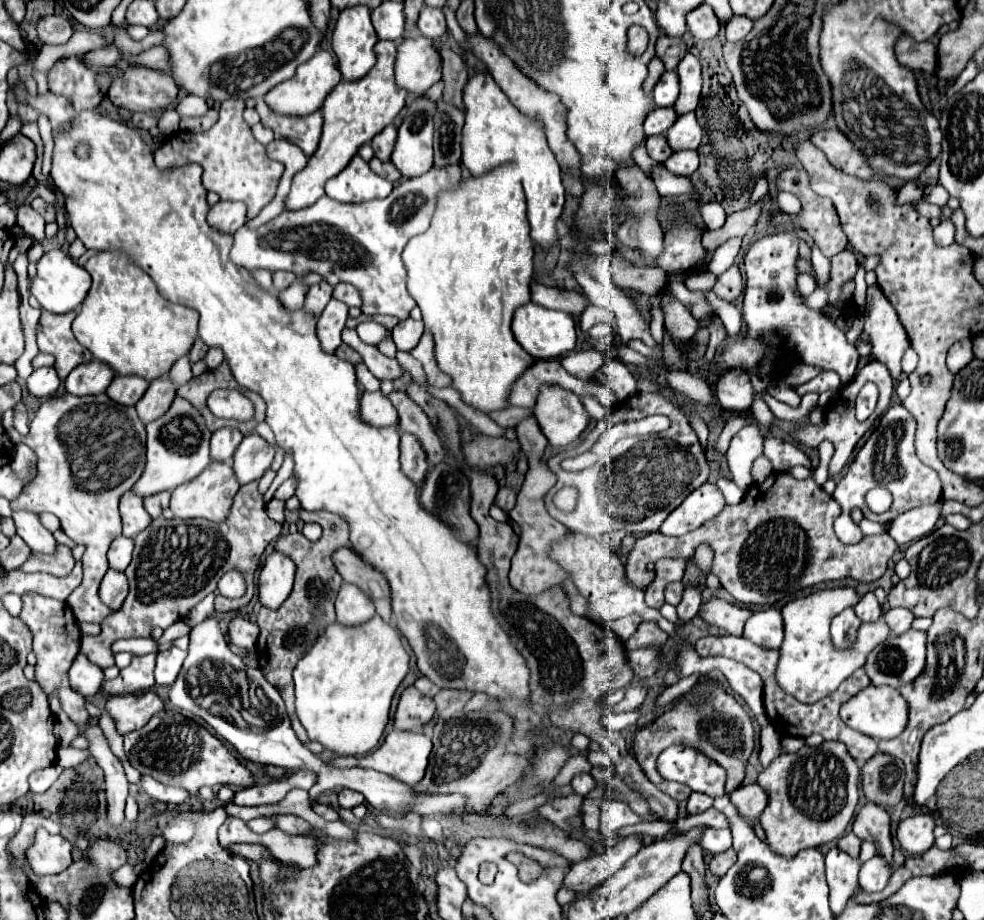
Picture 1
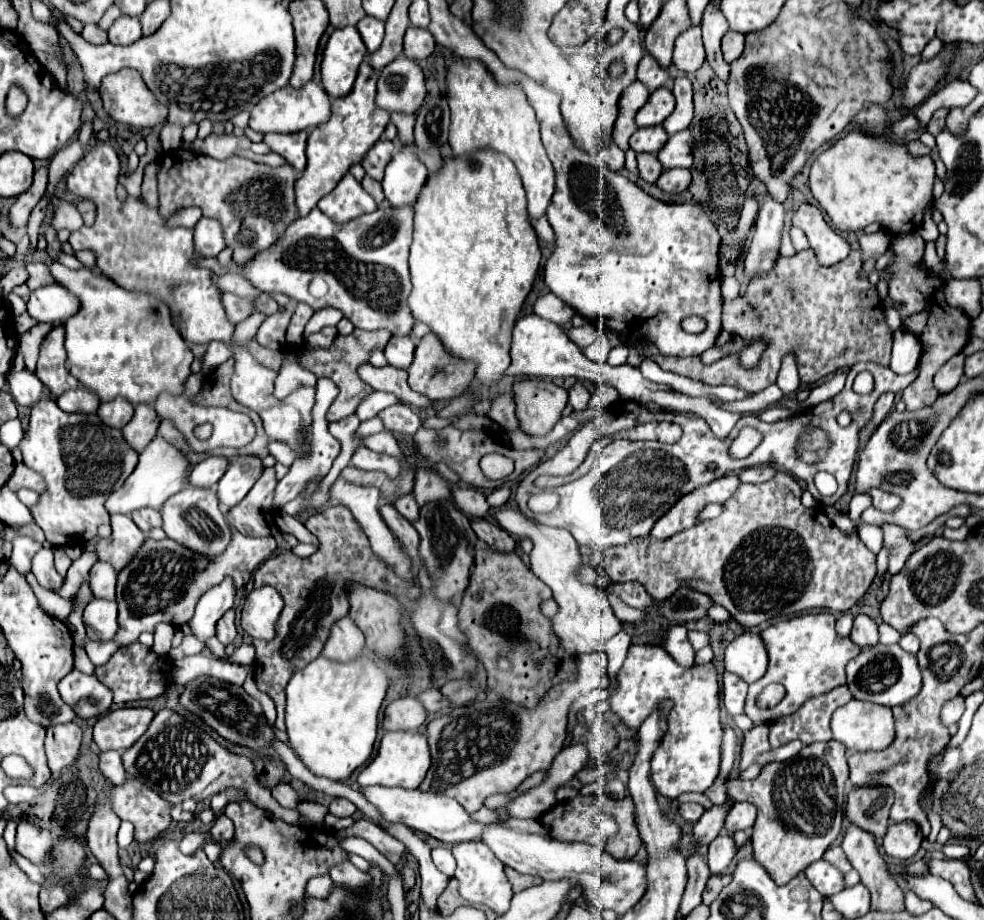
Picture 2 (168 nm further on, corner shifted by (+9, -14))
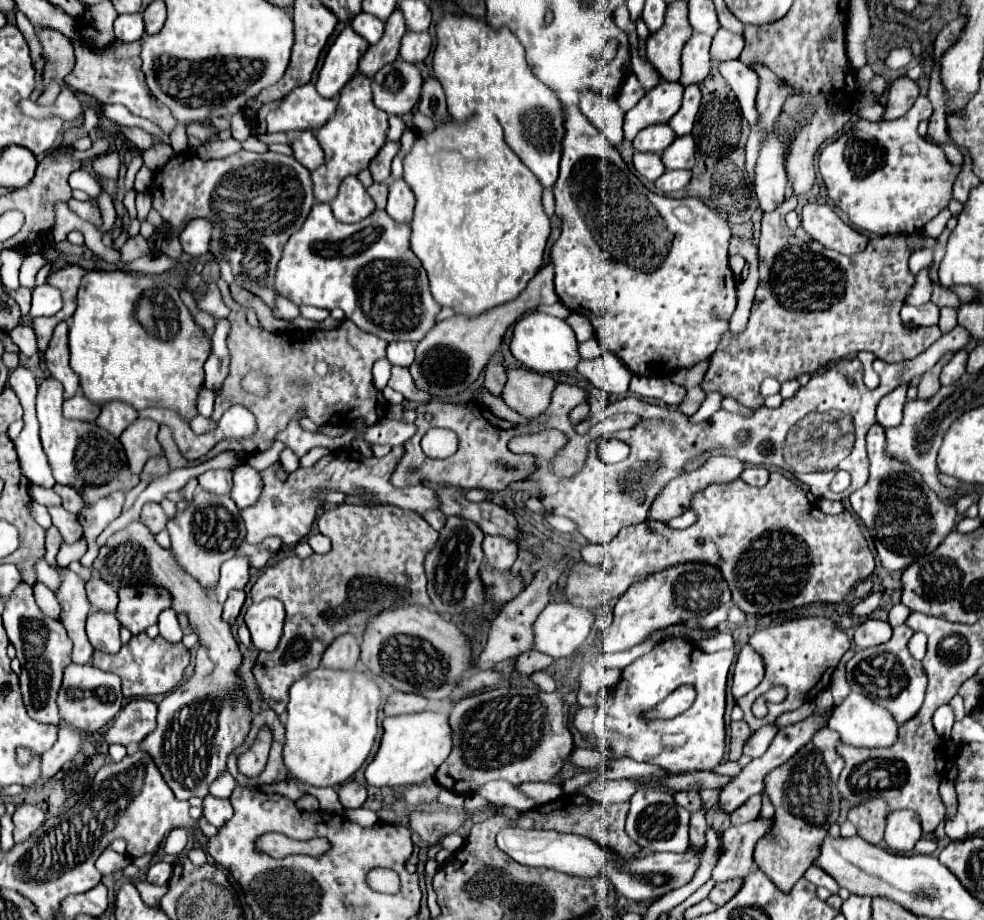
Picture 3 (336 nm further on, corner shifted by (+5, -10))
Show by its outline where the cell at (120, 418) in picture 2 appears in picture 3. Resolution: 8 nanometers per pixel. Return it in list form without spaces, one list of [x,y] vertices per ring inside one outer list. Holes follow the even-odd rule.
[[[110,401],[102,405],[102,413],[96,419],[96,425],[110,431],[114,437],[120,437],[120,433],[138,417],[138,411],[122,401]]]

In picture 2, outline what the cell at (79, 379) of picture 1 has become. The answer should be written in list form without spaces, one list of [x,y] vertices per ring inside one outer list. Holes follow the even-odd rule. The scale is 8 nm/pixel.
[[[78,387],[74,391],[66,391],[64,395],[60,395],[56,403],[66,413],[96,413],[100,399],[94,393],[90,393],[88,389]]]

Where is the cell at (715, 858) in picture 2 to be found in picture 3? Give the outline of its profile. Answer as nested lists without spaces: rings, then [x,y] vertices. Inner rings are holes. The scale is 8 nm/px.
[[[754,819],[744,825],[734,825],[722,831],[722,853],[712,871],[714,881],[728,881],[734,877],[746,877],[752,871],[752,851],[756,841],[772,827],[772,819]]]

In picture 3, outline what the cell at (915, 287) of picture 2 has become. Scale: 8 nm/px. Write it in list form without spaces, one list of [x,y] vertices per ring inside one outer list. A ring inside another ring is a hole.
[[[954,351],[952,353],[946,353],[930,371],[926,371],[926,375],[922,375],[920,383],[918,383],[918,399],[930,399],[938,389],[940,389],[940,383],[938,383],[938,375],[942,371],[942,367],[954,357]]]

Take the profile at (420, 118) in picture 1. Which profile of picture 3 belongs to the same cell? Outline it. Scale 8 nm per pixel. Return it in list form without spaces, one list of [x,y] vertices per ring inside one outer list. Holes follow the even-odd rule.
[[[404,177],[394,179],[388,193],[388,205],[386,205],[386,213],[398,221],[398,223],[410,223],[412,221],[412,211],[414,211],[414,193],[410,191],[408,183],[404,181]]]

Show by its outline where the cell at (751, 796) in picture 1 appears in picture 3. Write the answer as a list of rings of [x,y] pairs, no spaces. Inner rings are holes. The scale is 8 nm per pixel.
[[[754,795],[750,797],[744,805],[740,805],[736,811],[730,813],[730,821],[732,825],[740,825],[740,823],[748,823],[754,821],[760,813],[760,805],[762,805],[762,795]]]

